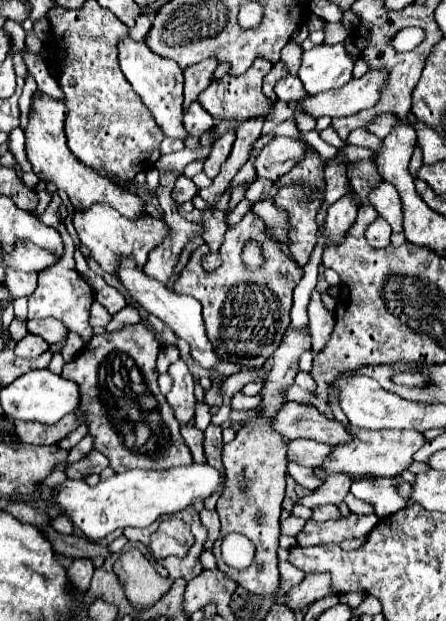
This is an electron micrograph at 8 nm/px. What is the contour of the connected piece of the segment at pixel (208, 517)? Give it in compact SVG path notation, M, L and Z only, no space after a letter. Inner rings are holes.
M202 509L200 511L200 519L208 527L208 541L206 541L206 545L214 545L218 535L220 535L220 521L218 521L216 511L214 509Z

